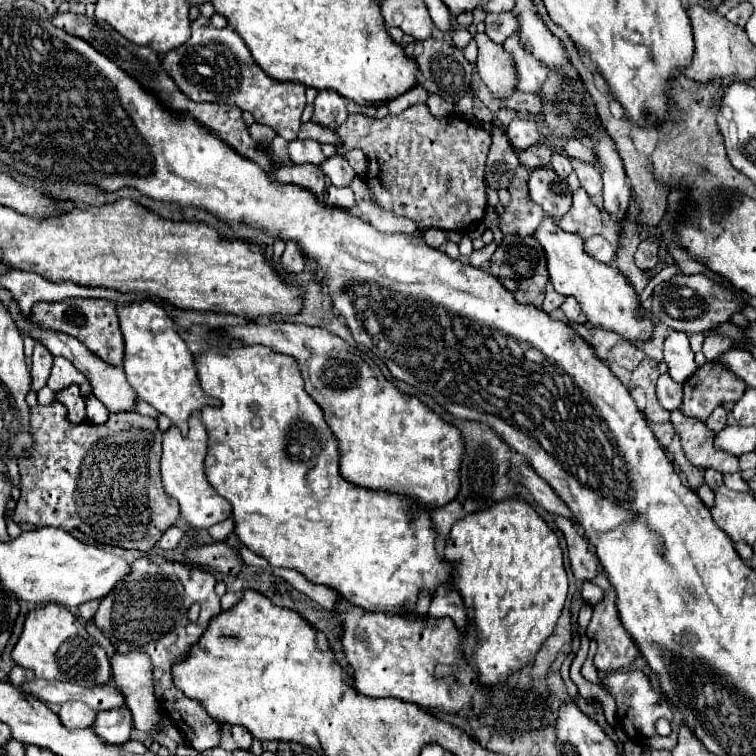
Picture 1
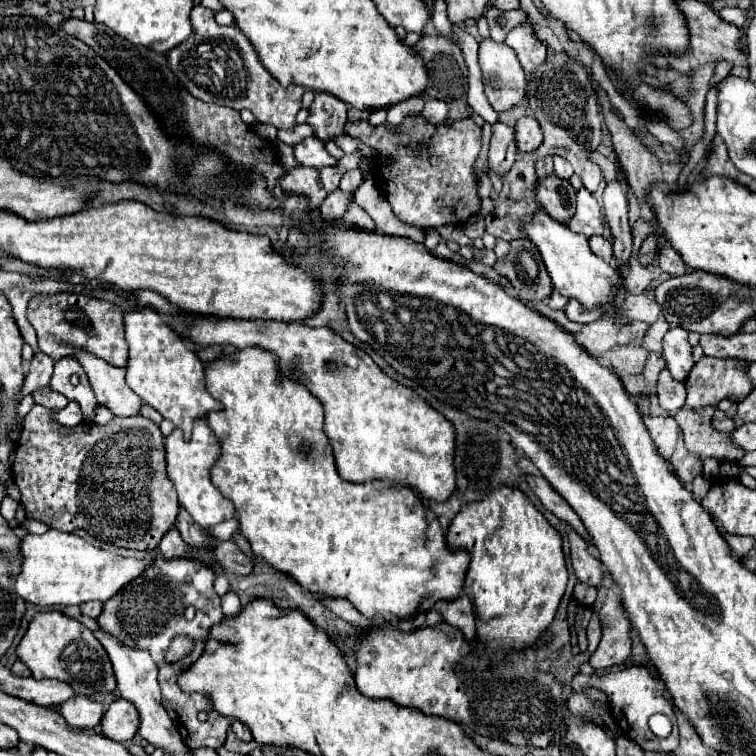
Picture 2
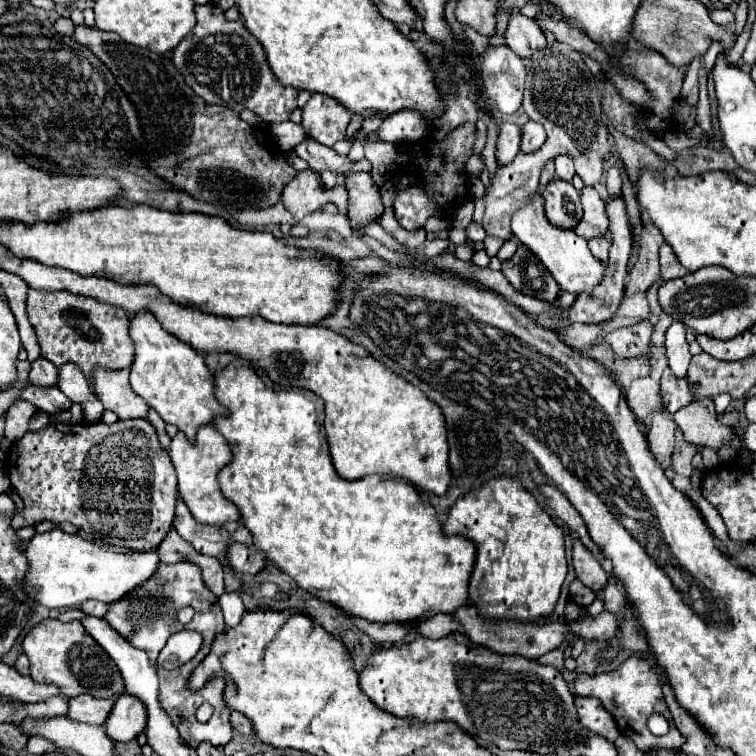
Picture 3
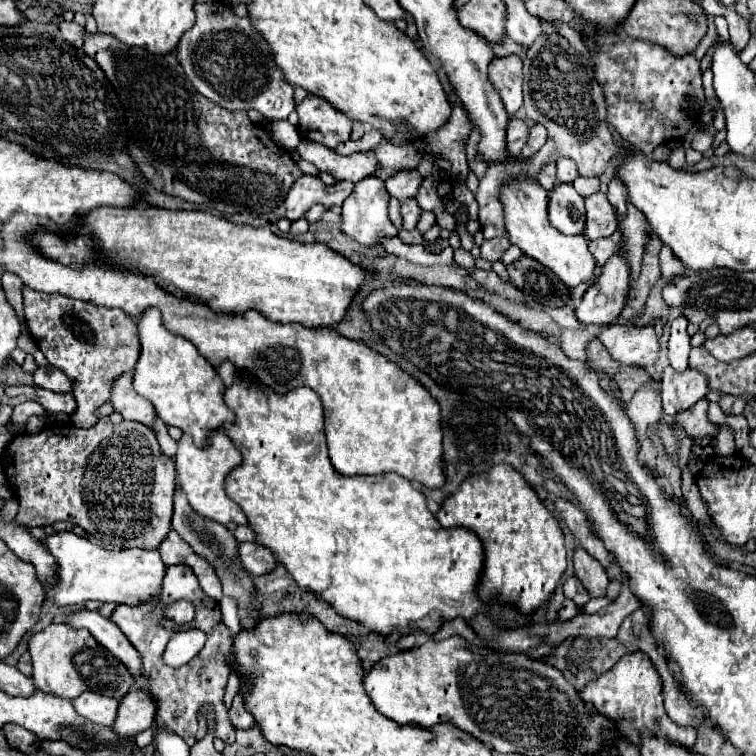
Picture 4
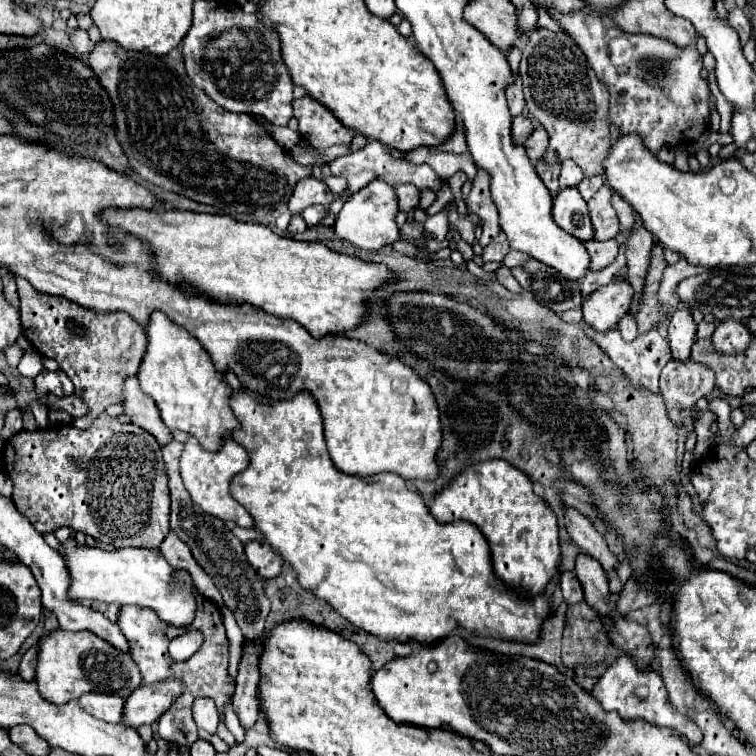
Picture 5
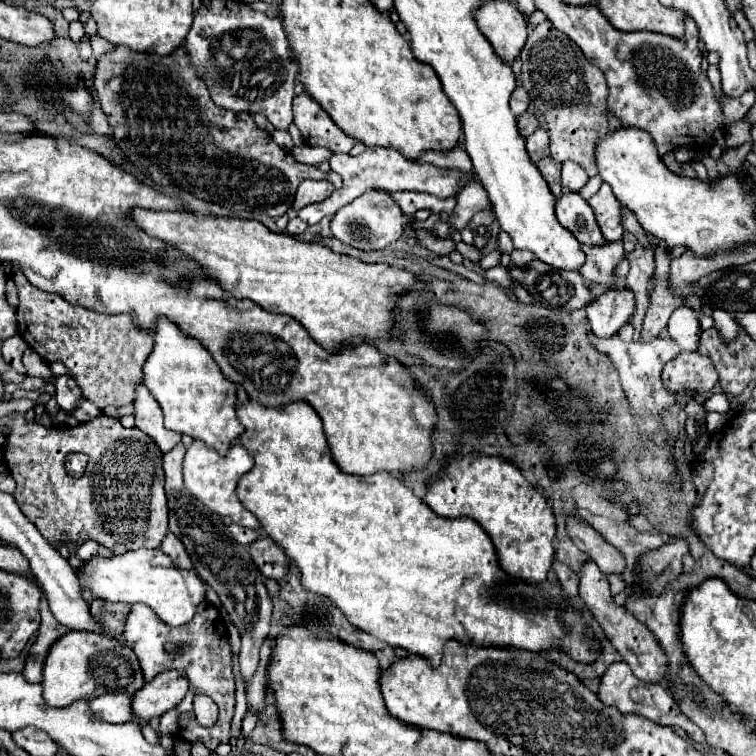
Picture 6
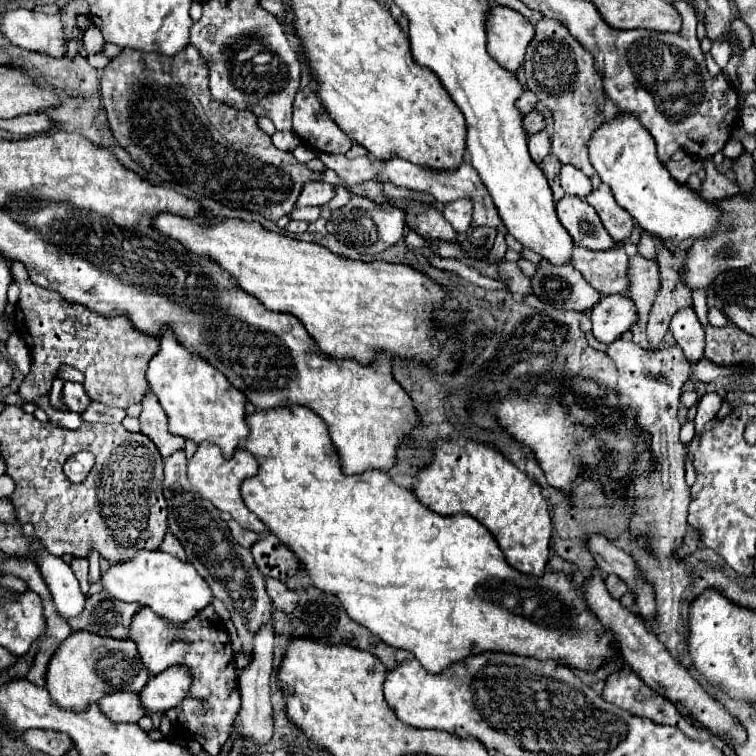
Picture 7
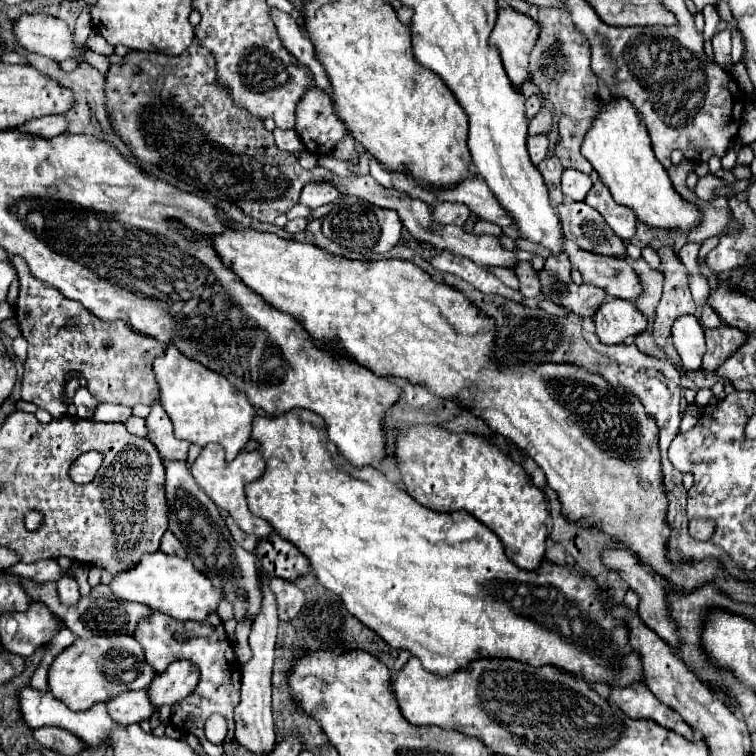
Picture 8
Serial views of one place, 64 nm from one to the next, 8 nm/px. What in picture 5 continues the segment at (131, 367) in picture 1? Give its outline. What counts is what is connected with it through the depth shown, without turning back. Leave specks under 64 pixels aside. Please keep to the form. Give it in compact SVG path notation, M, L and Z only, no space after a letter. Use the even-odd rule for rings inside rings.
M154 312L148 330L148 350L142 360L138 380L140 388L154 398L162 420L170 430L182 430L196 436L206 450L220 450L226 436L240 428L228 400L232 388L220 374L202 344L184 328L172 324L166 314Z

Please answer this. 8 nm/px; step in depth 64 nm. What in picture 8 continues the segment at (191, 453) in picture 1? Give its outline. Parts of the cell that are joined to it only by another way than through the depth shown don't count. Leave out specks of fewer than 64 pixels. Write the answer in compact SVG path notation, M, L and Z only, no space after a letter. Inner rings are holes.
M208 444L202 450L202 454L198 456L198 460L190 466L190 472L192 472L194 480L204 488L204 492L214 500L214 504L218 508L224 508L246 534L254 534L258 538L270 536L274 532L274 528L272 528L272 524L268 524L266 520L254 516L248 510L246 496L244 496L244 486L258 480L264 474L264 470L266 470L266 462L264 462L262 454L242 450L232 462L226 462L224 460L224 448L220 448L220 444Z

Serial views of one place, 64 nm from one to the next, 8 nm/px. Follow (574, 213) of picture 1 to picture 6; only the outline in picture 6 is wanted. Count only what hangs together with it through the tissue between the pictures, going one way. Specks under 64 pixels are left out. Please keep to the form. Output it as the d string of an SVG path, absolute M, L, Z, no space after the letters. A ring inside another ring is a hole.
M602 184L602 188L588 200L588 204L596 214L596 220L604 232L604 238L608 242L622 240L622 234L624 234L622 208L616 196L612 196L612 188L608 188L608 184Z

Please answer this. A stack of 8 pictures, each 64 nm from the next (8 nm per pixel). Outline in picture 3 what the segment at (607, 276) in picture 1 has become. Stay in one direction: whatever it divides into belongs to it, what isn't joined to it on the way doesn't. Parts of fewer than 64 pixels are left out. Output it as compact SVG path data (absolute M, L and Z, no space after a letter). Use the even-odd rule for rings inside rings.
M536 194L530 204L512 214L510 226L514 238L540 258L540 262L548 268L564 292L592 292L592 288L600 282L606 264L592 256L588 242L576 232L562 232L560 228L548 224L548 218L544 216L544 198L540 194Z

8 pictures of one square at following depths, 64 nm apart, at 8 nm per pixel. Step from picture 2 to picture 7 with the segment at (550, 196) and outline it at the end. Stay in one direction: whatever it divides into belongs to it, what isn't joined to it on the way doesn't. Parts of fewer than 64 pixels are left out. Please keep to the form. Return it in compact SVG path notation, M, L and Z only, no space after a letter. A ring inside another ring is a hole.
M564 196L556 204L558 218L566 232L572 236L574 244L588 250L610 250L618 242L606 232L596 210L586 204L586 200L576 196Z

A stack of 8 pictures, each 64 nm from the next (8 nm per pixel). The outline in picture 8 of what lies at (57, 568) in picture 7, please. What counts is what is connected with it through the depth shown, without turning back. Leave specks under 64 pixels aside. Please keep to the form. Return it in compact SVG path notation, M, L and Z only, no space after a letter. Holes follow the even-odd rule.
M62 576L58 582L56 582L56 586L58 586L58 594L60 594L60 600L64 602L64 604L78 604L78 600L80 600L80 592L78 592L78 584L76 584L76 580L72 580L72 578L68 578L68 576Z

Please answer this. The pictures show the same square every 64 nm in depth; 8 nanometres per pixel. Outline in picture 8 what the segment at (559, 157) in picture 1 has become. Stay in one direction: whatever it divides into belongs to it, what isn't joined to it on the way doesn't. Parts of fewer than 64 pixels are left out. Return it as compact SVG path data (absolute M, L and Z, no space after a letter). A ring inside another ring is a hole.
M564 170L562 174L562 194L568 202L582 202L588 194L588 188L592 188L592 180L588 174L576 172L576 170Z

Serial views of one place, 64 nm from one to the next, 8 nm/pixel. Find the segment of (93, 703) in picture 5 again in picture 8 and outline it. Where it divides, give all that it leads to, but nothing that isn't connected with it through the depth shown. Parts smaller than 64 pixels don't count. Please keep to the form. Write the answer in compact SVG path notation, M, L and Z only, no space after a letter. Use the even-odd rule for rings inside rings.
M148 690L122 692L120 696L116 696L116 700L110 700L106 708L112 720L116 720L116 724L120 726L140 724L142 720L150 720L150 716L156 712L154 704L148 698Z

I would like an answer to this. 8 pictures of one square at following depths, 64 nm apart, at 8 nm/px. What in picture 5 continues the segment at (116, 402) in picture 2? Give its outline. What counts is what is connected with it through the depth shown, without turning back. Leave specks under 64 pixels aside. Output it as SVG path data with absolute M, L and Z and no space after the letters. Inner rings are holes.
M136 376L126 380L124 396L126 396L126 400L122 406L126 410L126 416L132 420L132 424L150 432L158 440L160 446L166 446L168 442L172 442L172 430L166 428L164 422L160 420L156 402L150 396L146 396L144 392L140 392Z

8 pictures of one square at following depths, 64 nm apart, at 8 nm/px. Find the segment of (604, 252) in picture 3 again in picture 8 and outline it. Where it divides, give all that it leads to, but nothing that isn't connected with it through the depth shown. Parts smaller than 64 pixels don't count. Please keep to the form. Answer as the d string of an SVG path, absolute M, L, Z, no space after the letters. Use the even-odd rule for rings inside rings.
M563 234L564 252L570 256L572 266L580 270L584 282L596 284L604 288L604 292L612 298L636 300L642 294L642 284L632 270L630 260L612 260L612 256L592 256L592 252L584 252L572 240Z

